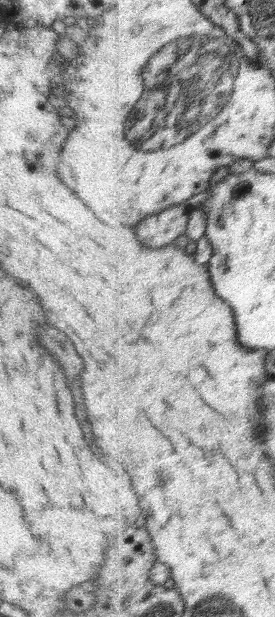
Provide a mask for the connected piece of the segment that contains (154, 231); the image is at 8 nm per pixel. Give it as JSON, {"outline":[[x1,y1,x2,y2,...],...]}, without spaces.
{"outline":[[182,203,149,216,138,226,140,240,144,240,148,248,164,248,174,244,188,230,191,210,191,206]]}

